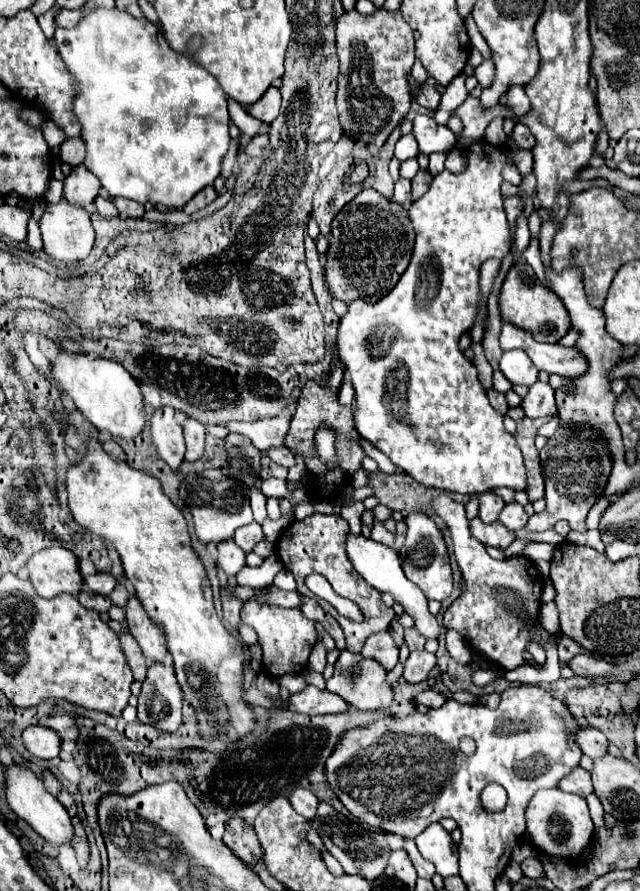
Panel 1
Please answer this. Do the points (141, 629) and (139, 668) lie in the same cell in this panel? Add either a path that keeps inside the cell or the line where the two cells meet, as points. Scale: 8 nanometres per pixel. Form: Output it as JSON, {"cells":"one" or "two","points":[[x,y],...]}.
{"cells":"two","points":[[125,630],[128,630],[139,643],[149,663]]}

